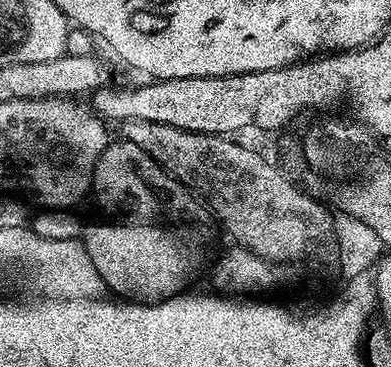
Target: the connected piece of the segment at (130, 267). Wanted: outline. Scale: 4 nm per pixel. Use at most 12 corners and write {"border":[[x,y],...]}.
{"border":[[136,143],[94,168],[102,221],[47,209],[100,279],[140,305],[208,265],[209,208]]}

